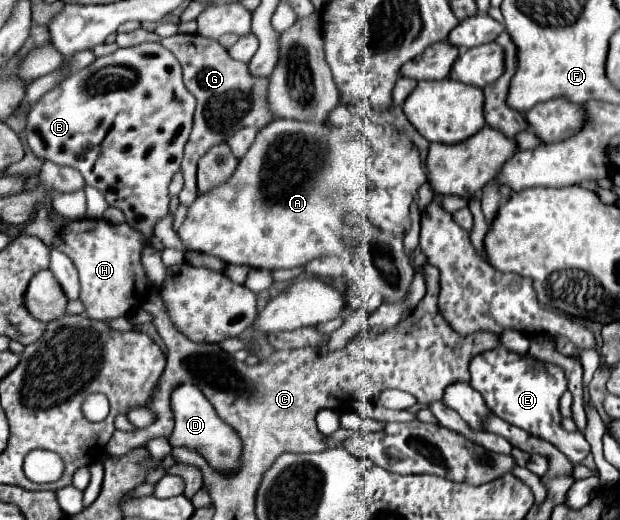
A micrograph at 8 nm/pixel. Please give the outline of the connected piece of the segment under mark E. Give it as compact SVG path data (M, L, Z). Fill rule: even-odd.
M499 346L495 350L481 352L469 362L471 386L483 396L485 406L501 420L517 426L545 442L559 448L573 464L579 464L589 454L589 444L583 432L567 432L561 426L559 400L567 390L567 376L561 366L535 360L529 354L517 354Z

